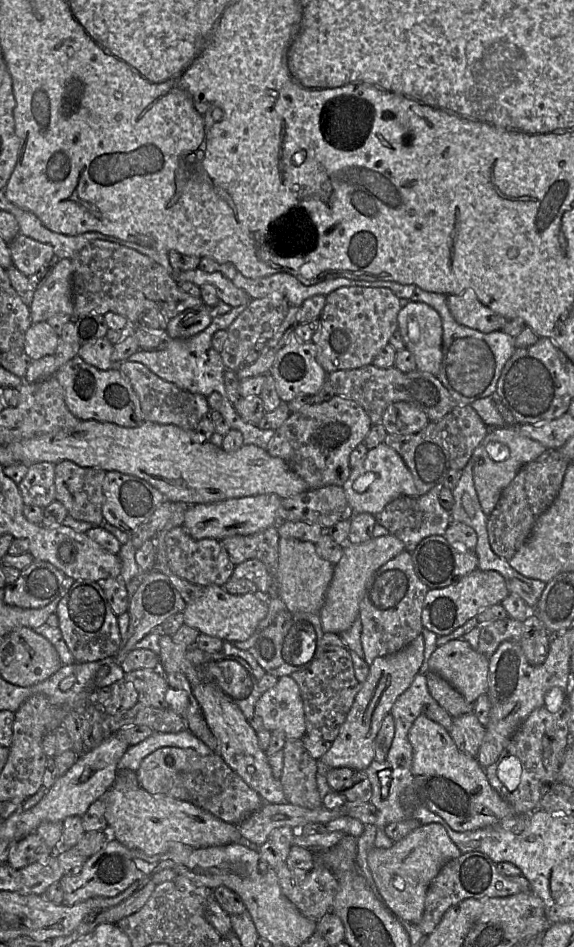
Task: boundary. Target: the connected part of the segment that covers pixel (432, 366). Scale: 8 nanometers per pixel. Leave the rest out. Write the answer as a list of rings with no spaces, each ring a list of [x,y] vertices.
[[[409,301],[397,317],[405,348],[414,356],[416,369],[438,375],[442,360],[442,319],[424,302]]]

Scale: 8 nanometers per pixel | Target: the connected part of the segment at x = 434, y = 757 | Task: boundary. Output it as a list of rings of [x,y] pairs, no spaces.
[[[421,714],[412,724],[408,738],[413,749],[411,770],[417,794],[454,831],[473,831],[519,816],[491,786],[477,757],[459,750],[443,726]]]

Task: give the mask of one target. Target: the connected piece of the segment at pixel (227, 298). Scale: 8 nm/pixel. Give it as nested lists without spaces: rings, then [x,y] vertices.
[[[199,268],[186,271],[174,271],[176,282],[190,281],[200,286],[212,286],[219,299],[231,307],[248,305],[252,299],[243,289],[235,286],[230,279],[217,272],[205,272]]]

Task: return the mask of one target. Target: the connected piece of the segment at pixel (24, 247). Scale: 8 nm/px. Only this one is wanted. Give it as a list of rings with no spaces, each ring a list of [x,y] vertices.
[[[18,234],[10,243],[9,250],[13,265],[26,276],[31,276],[44,268],[49,268],[54,258],[50,244]]]

